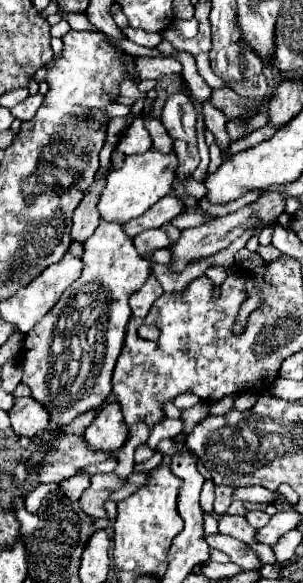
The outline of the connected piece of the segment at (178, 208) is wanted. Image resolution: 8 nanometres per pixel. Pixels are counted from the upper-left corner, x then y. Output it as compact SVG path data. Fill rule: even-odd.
M164 196L164 200L158 200L154 204L154 208L150 208L148 212L144 212L144 216L138 216L136 220L130 220L128 224L124 224L124 232L128 232L128 236L136 236L142 230L148 228L160 228L164 224L168 224L172 218L176 218L182 212L182 204L178 198L174 196Z

